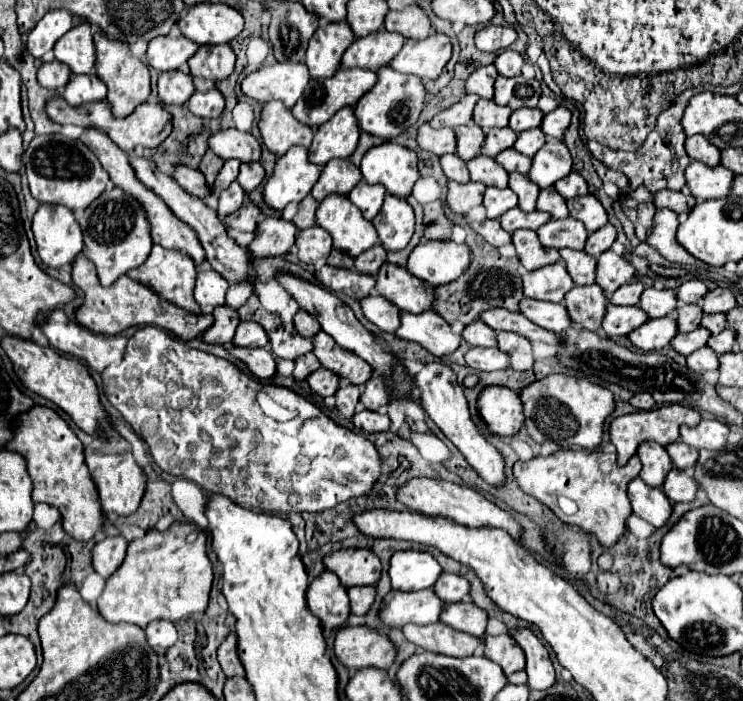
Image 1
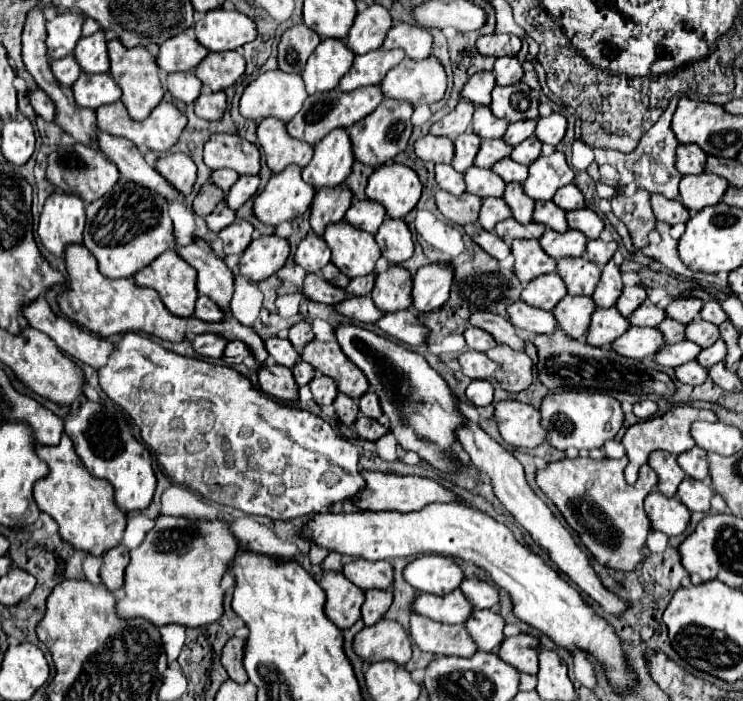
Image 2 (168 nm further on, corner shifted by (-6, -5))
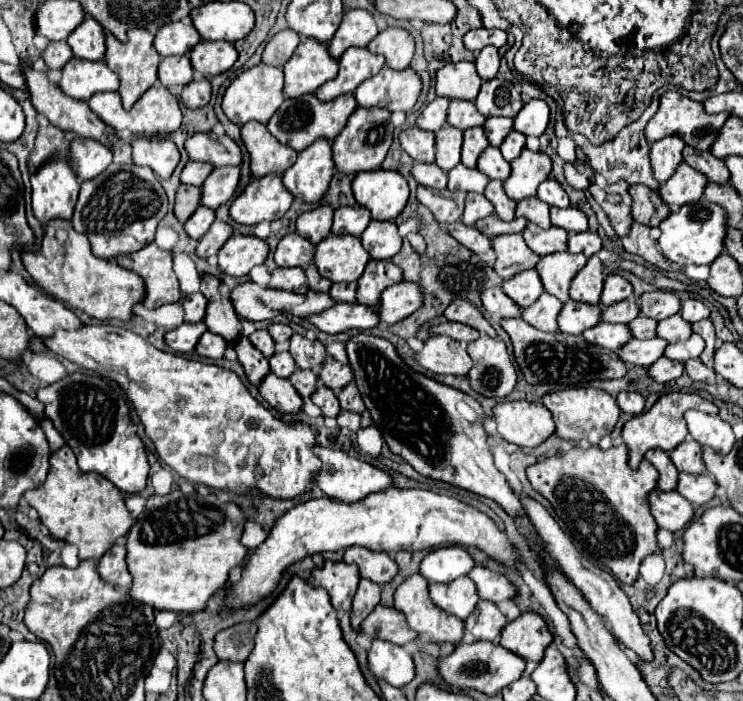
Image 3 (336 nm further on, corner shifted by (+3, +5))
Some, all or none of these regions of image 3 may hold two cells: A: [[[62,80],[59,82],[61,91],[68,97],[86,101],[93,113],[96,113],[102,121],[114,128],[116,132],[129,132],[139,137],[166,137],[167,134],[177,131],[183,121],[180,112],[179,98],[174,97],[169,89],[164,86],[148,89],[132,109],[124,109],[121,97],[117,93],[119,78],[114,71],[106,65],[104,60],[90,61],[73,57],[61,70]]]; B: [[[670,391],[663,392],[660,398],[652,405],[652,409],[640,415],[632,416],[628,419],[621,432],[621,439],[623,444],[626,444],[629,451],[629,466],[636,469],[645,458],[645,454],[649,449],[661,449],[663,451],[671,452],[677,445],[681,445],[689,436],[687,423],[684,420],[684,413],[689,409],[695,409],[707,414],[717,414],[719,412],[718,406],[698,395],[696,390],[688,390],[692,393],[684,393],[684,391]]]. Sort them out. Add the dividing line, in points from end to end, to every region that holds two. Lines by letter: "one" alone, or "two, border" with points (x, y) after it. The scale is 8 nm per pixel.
A: two, border (116, 92), (95, 92), (85, 100)
B: one

